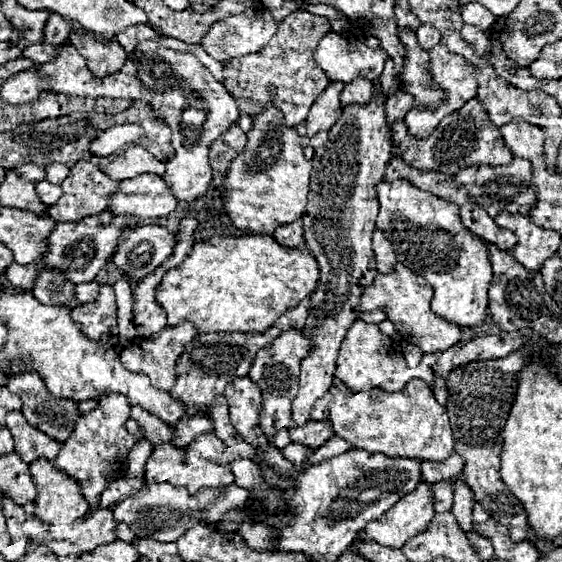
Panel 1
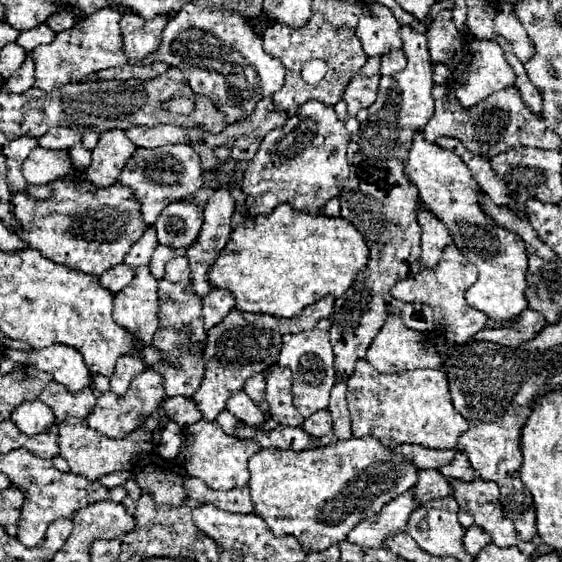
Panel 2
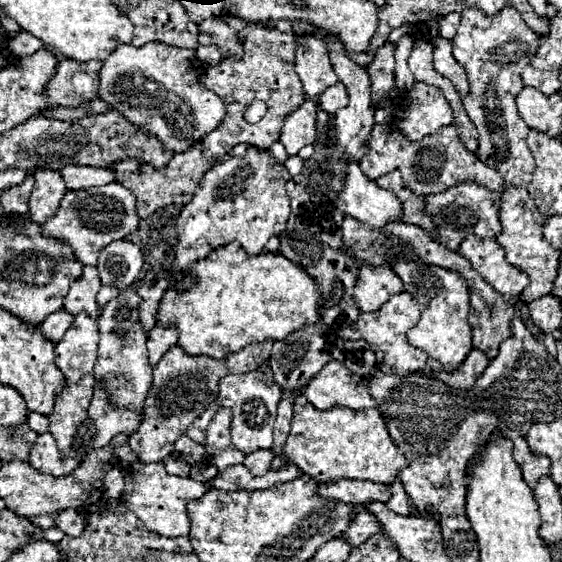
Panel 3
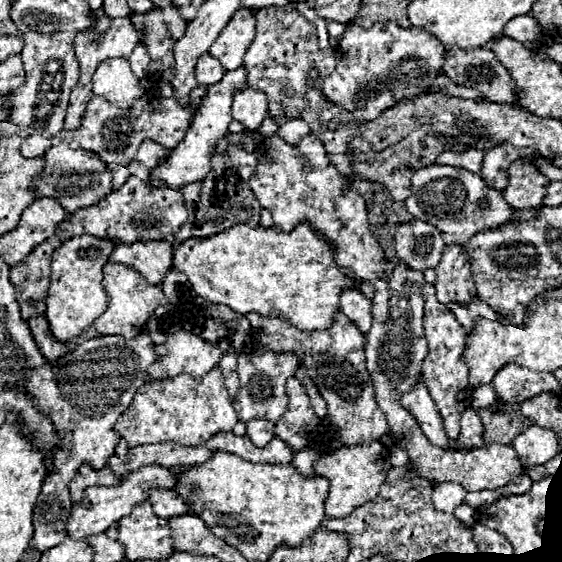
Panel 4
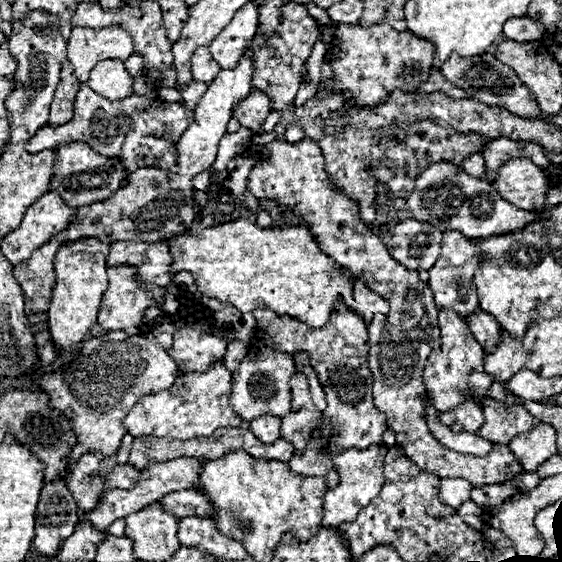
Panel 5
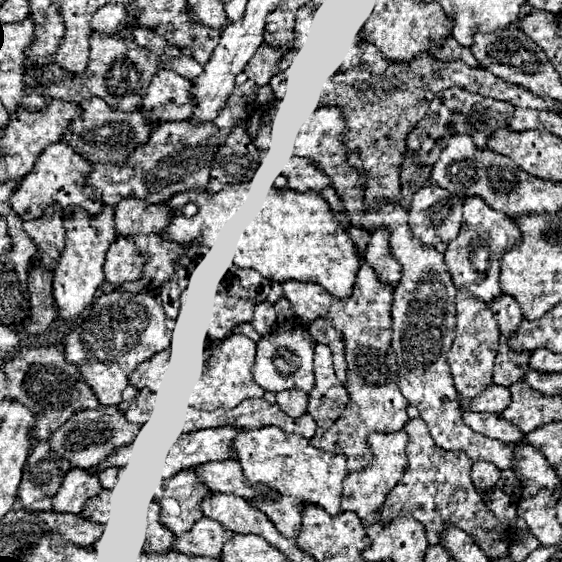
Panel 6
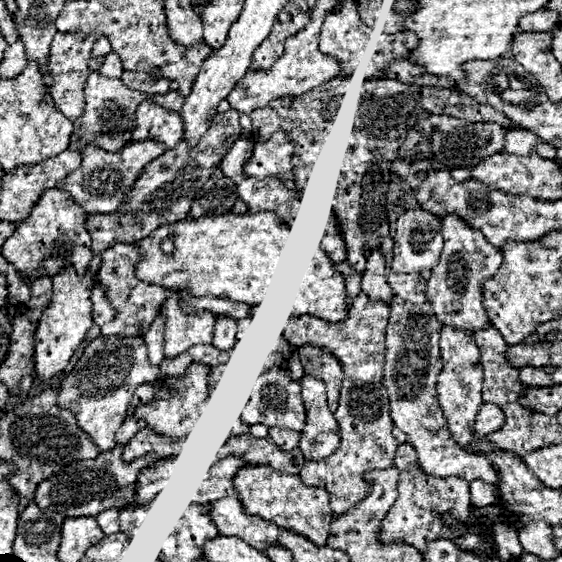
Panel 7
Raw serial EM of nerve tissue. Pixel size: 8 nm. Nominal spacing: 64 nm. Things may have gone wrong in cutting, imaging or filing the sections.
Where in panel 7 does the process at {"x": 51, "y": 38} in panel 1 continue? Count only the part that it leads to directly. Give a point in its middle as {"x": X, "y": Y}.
{"x": 545, "y": 22}

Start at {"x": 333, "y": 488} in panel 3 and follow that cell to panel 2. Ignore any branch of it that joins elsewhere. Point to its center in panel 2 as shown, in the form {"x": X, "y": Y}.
{"x": 425, "y": 458}

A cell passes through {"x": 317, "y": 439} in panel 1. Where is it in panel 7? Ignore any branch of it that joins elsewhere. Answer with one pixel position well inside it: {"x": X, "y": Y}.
{"x": 287, "y": 440}

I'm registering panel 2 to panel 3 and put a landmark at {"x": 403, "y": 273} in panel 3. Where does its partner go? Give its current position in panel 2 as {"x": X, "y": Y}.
{"x": 462, "y": 233}

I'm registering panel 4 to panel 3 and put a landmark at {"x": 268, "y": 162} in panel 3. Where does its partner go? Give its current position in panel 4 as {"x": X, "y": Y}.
{"x": 274, "y": 140}

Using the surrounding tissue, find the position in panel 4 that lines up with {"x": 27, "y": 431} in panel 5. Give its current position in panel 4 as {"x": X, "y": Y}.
{"x": 24, "y": 433}

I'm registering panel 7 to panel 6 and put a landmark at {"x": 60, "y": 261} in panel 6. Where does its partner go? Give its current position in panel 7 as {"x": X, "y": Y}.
{"x": 46, "y": 308}

